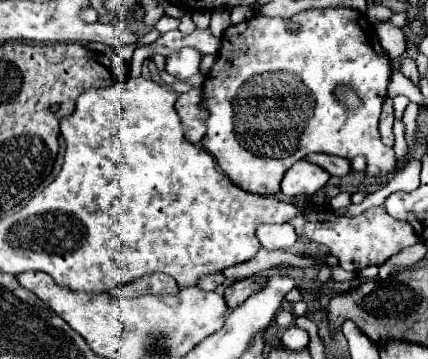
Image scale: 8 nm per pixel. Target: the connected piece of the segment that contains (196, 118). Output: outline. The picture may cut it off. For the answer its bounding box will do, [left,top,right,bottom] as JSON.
[175,89,207,143]

